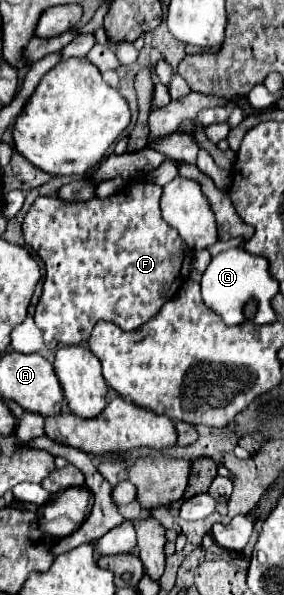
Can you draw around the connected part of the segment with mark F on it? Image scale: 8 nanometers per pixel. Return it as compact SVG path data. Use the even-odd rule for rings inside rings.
M136 179L136 181L130 181L130 183L128 183L128 193L120 191L120 193L110 195L110 197L106 197L106 199L94 197L94 199L84 201L84 203L82 203L82 201L70 203L70 201L58 199L58 195L54 195L54 197L42 195L42 197L38 197L38 199L30 205L30 209L28 209L26 217L24 217L24 223L22 223L22 237L24 237L26 245L30 245L30 247L36 251L36 255L38 255L38 257L44 261L44 265L46 265L46 281L44 281L44 289L42 289L40 301L38 301L38 305L36 305L36 313L34 313L34 323L36 323L36 327L42 331L46 343L50 343L50 341L58 341L58 343L64 343L64 345L88 343L90 331L94 329L94 325L96 325L98 321L110 321L110 323L122 327L124 331L134 331L134 329L142 327L148 319L152 319L152 317L160 311L160 307L162 307L166 301L170 301L170 299L176 295L176 291L180 289L180 285L190 277L190 271L192 271L192 251L190 251L188 245L180 239L178 231L174 231L174 229L162 219L162 215L160 215L160 205L158 205L160 193L162 193L162 187L158 187L158 185L154 185L154 183L146 181L146 179Z

